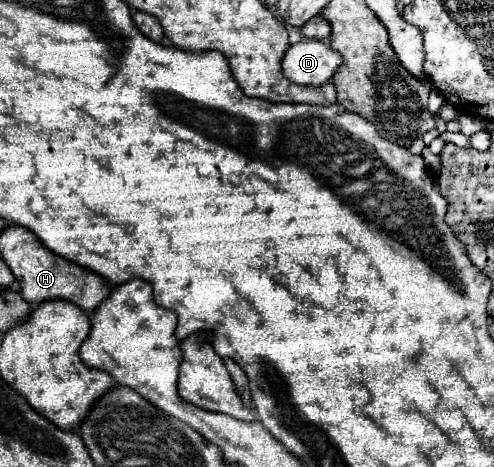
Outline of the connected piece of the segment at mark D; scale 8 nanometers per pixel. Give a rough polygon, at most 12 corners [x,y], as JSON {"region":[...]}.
{"region":[[328,42],[286,50],[284,74],[318,88],[332,82],[342,56]]}

